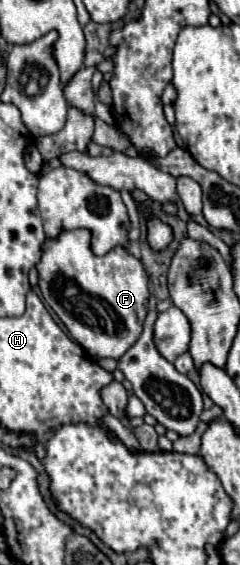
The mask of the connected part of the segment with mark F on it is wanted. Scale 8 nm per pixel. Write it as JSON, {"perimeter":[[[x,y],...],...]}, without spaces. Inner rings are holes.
{"perimeter":[[[73,229],[63,231],[59,239],[45,241],[43,245],[43,257],[37,265],[39,271],[39,289],[45,299],[45,303],[57,313],[57,317],[63,321],[71,337],[93,357],[113,357],[119,359],[127,353],[127,349],[137,341],[137,337],[143,331],[143,319],[147,315],[147,299],[151,295],[147,285],[147,275],[139,259],[135,259],[127,249],[115,247],[103,257],[97,257],[89,249],[91,233],[87,229]],[[67,283],[75,283],[79,289],[77,297],[63,297],[63,287]]]}

